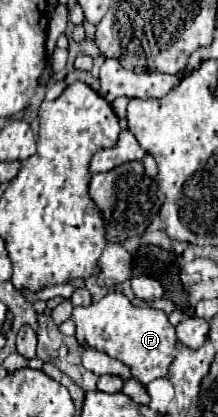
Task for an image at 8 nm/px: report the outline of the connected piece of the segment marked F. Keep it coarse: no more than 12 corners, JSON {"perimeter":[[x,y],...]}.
{"perimeter":[[109,292],[73,308],[75,338],[141,384],[177,354],[167,314]]}

